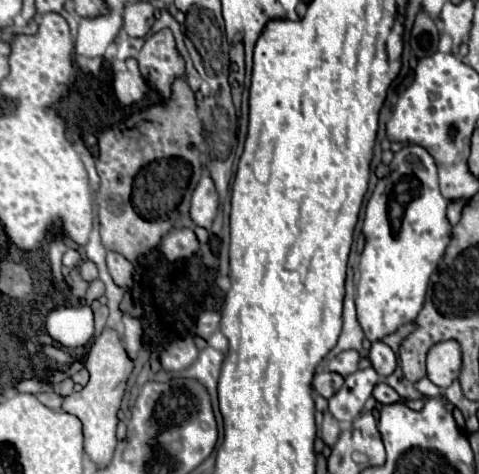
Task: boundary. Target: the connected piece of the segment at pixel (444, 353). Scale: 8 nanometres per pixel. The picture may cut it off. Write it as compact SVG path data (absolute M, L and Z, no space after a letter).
M443 341L427 353L427 377L437 387L449 387L461 369L461 349L457 341Z

